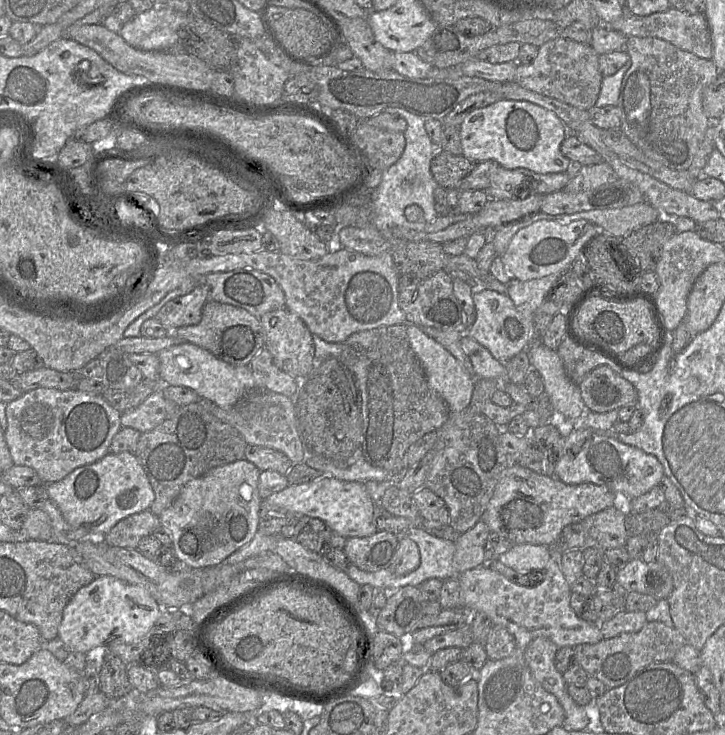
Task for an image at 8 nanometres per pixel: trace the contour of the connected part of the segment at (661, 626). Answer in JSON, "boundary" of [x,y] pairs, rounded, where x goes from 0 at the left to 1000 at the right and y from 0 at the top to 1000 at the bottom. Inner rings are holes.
{"boundary":[[[892,845],[880,860],[858,861],[819,876],[800,876],[790,882],[793,902],[799,903],[812,920],[830,927],[837,937],[843,937],[858,932],[877,914],[897,903],[926,899],[945,876],[945,868],[932,854],[909,845]]]}

